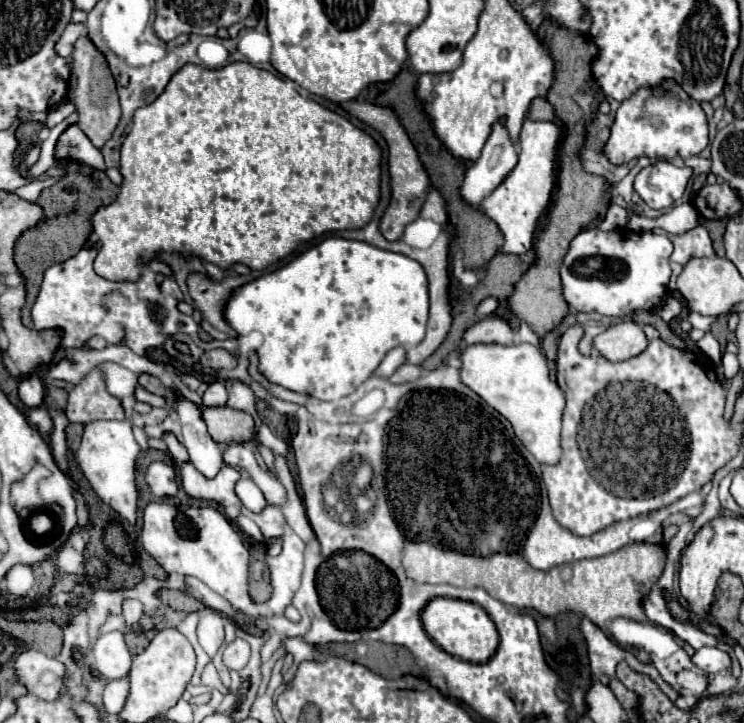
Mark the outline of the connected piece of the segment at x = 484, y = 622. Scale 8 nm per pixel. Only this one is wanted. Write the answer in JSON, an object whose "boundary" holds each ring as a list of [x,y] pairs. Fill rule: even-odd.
{"boundary":[[[435,597],[423,607],[421,623],[425,633],[435,639],[443,651],[449,655],[469,655],[471,663],[483,663],[483,659],[491,659],[491,655],[495,655],[495,647],[499,645],[495,623],[491,623],[491,617],[477,603]]]}

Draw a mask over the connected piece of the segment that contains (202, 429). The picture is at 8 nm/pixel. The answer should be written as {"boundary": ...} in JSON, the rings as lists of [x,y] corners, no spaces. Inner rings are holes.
{"boundary":[[[173,389],[173,393],[175,393],[175,411],[183,427],[183,445],[189,451],[191,463],[205,477],[215,477],[223,465],[223,457],[221,457],[219,445],[211,439],[207,425],[203,423],[201,405],[189,401],[177,389]]]}

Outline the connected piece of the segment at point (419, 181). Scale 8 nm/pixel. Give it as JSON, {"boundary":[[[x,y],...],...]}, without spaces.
{"boundary":[[[355,99],[355,101],[349,101],[343,105],[349,113],[353,113],[355,117],[359,117],[361,121],[365,121],[367,125],[371,125],[373,129],[377,129],[387,145],[389,145],[389,173],[391,173],[391,203],[385,211],[385,215],[381,217],[381,233],[387,241],[397,241],[403,237],[403,231],[405,227],[415,221],[421,213],[421,207],[425,203],[425,197],[427,197],[427,191],[431,187],[431,179],[407,135],[407,131],[403,129],[403,125],[399,123],[399,117],[395,115],[395,111],[387,109],[387,107],[379,107],[379,105],[373,105],[369,101],[363,101],[363,99]]]}

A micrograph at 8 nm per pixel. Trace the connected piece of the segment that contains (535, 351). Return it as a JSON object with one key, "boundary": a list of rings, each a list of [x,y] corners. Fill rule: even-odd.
{"boundary":[[[467,345],[461,353],[461,381],[487,405],[501,413],[515,429],[517,439],[539,463],[553,465],[561,457],[561,415],[565,397],[549,377],[547,361],[539,347],[521,345]]]}

